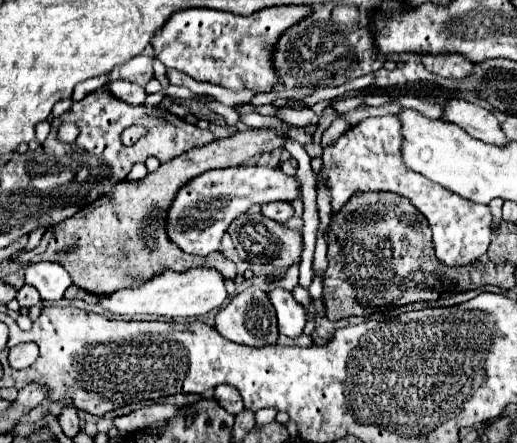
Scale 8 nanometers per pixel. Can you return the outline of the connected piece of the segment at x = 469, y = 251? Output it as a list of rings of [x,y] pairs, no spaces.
[[[387,114],[381,118],[367,118],[361,124],[349,128],[335,144],[323,150],[323,172],[327,174],[331,188],[331,206],[333,212],[341,210],[341,206],[355,192],[399,192],[413,202],[421,214],[429,220],[433,232],[433,244],[437,258],[447,266],[467,266],[483,256],[489,248],[491,236],[491,212],[483,204],[469,202],[459,198],[453,192],[447,192],[439,184],[419,176],[409,170],[401,160],[401,124],[395,116]]]

